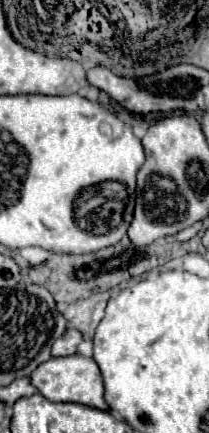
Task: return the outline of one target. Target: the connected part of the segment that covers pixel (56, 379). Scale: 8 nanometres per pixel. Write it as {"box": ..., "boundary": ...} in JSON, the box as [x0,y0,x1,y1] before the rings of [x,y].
{"box":[31,354,109,412],"boundary":[[[75,354],[67,358],[51,358],[31,374],[31,380],[37,386],[37,390],[51,402],[77,402],[109,412],[109,406],[103,400],[103,378],[97,362],[91,356]]]}

